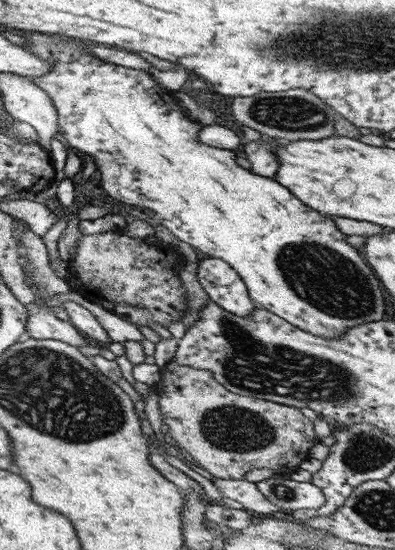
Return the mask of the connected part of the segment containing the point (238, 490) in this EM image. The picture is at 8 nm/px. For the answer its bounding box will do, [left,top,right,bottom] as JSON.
[211,478,280,515]

